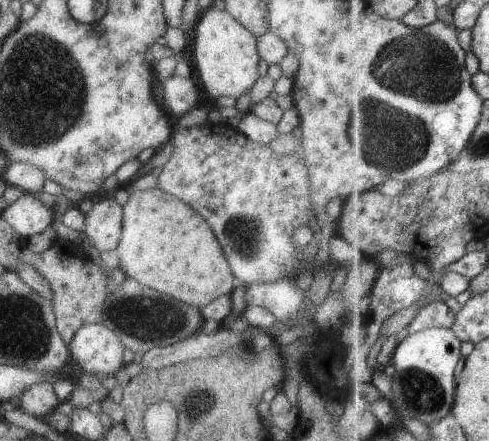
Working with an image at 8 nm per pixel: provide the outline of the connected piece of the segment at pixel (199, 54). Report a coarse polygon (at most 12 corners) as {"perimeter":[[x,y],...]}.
{"perimeter":[[203,10],[193,64],[213,100],[260,77],[256,37],[227,10]]}

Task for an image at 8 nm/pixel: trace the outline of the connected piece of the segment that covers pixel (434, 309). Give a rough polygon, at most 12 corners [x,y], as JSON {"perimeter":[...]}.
{"perimeter":[[445,299],[427,302],[407,326],[411,334],[431,328],[451,329],[455,312]]}

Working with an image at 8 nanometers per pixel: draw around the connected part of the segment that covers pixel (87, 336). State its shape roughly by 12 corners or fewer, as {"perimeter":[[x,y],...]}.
{"perimeter":[[103,323],[84,324],[68,344],[89,374],[113,375],[124,346]]}

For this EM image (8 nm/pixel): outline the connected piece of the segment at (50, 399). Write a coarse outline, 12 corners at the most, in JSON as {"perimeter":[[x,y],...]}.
{"perimeter":[[51,383],[23,390],[14,401],[27,414],[43,418],[61,401]]}

